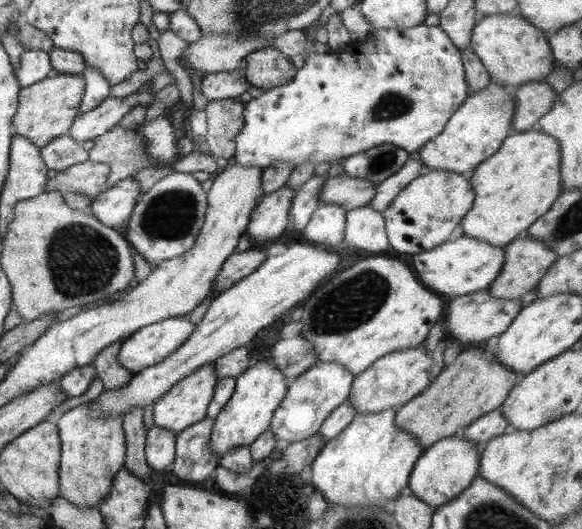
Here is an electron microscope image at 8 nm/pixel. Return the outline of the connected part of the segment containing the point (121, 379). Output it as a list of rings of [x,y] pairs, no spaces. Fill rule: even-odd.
[[[119,339],[107,345],[90,362],[94,366],[96,376],[103,381],[103,388],[105,389],[123,388],[129,384],[130,378],[134,377],[134,373],[123,368],[118,359],[119,349],[123,341],[124,339]]]

